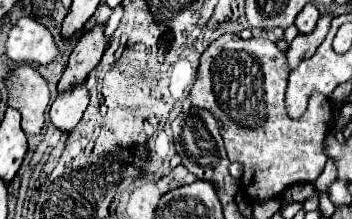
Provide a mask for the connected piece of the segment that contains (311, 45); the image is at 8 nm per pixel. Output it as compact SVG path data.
M323 16L323 18L319 18L317 28L311 34L307 34L307 36L297 34L297 38L289 44L289 48L285 52L289 70L297 68L305 58L313 56L313 52L319 48L319 44L325 40L325 36L329 32L329 22L331 22L331 16Z

